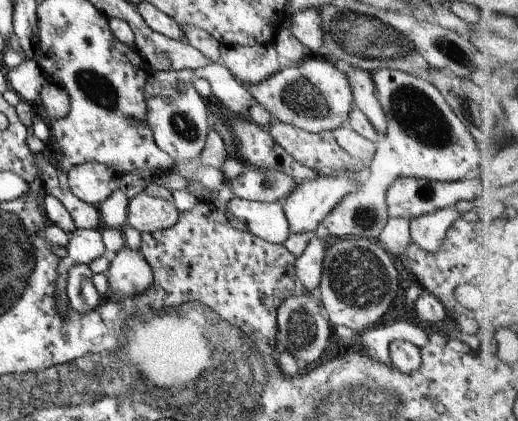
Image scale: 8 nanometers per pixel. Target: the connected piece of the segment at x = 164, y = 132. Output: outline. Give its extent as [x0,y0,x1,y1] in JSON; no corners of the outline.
[143,70,210,163]

